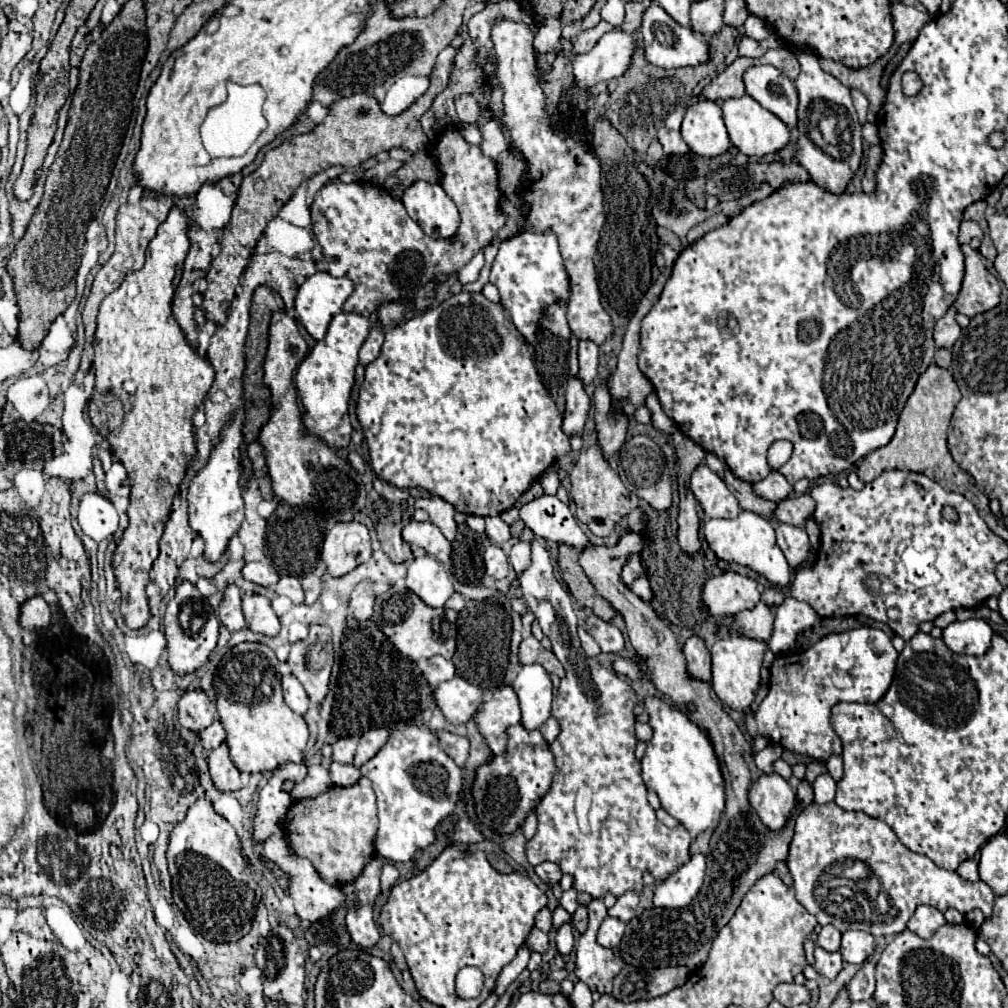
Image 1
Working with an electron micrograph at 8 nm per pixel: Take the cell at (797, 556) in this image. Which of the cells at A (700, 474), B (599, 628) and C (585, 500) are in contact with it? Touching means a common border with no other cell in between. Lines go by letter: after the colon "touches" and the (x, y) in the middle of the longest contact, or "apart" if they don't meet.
A: apart
B: apart
C: apart

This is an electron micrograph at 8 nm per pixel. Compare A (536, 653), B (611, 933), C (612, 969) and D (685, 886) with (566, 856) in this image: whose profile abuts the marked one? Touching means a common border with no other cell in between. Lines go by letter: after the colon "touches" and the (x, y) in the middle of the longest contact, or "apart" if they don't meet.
A: touches (559, 662)
B: apart
C: touches (594, 898)
D: touches (674, 870)

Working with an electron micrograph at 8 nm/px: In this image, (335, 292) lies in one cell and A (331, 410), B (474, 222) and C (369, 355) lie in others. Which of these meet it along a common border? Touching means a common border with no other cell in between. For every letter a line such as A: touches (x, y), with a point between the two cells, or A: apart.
A: touches (327, 327)
B: touches (343, 276)
C: apart

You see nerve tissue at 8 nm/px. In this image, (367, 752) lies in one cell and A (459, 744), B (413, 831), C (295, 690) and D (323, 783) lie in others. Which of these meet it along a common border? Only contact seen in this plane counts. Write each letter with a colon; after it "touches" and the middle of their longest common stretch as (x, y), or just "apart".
A: apart
B: touches (376, 752)
C: apart
D: apart

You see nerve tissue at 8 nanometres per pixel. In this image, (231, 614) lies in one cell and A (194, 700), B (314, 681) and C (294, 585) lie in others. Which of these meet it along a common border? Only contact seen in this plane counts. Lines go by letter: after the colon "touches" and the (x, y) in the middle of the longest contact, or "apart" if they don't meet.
A: apart
B: apart
C: apart

